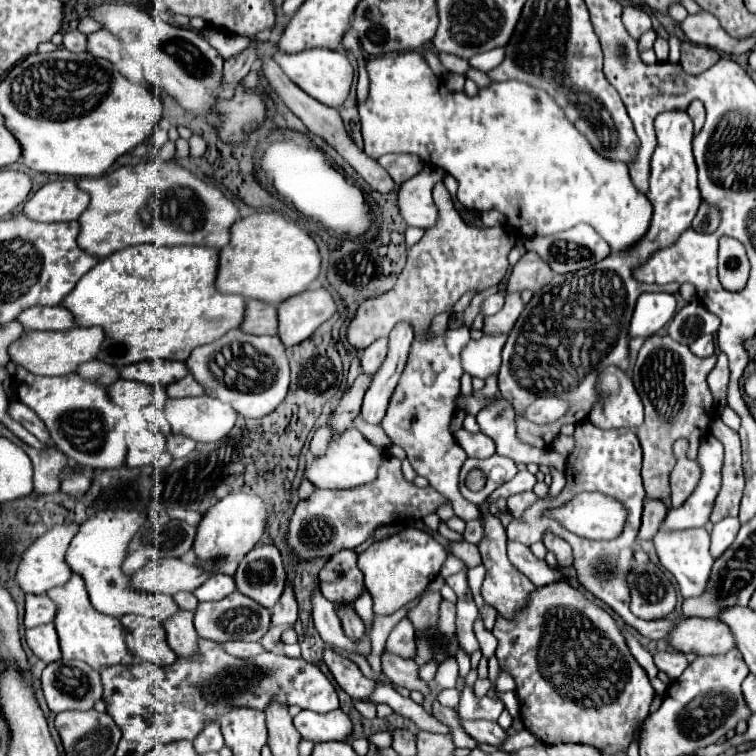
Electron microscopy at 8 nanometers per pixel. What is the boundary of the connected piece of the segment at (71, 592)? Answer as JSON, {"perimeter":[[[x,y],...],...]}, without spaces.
{"perimeter":[[[73,573],[71,581],[67,585],[63,585],[61,589],[51,589],[47,595],[59,607],[59,613],[55,617],[55,627],[59,633],[63,659],[85,661],[95,671],[101,671],[103,667],[111,667],[111,665],[143,663],[139,657],[135,657],[133,635],[121,625],[119,619],[103,615],[97,609],[93,609],[93,605],[89,603],[89,597],[85,593],[85,581],[81,581],[81,577],[77,577],[77,573]]]}

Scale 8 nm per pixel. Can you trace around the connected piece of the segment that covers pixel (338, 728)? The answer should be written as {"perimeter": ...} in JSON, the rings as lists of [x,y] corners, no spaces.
{"perimeter":[[[301,711],[293,719],[297,731],[301,733],[303,739],[309,739],[313,743],[323,743],[323,741],[347,741],[349,735],[353,733],[351,719],[341,711],[329,711],[325,715],[313,713],[313,711]]]}

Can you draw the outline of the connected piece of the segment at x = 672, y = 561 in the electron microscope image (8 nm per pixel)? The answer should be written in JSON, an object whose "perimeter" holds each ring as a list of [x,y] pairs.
{"perimeter":[[[659,529],[653,537],[655,551],[659,555],[659,561],[665,569],[669,569],[681,589],[681,595],[685,599],[703,595],[707,587],[707,579],[711,573],[711,553],[709,553],[709,533],[707,529],[685,529],[685,531],[665,531]]]}

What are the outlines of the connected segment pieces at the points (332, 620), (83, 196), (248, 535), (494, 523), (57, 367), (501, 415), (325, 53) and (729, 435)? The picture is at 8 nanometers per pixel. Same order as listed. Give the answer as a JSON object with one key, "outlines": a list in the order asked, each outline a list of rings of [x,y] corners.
{"outlines":[[[[319,591],[313,593],[311,601],[313,601],[315,627],[317,627],[317,631],[319,631],[319,635],[325,643],[335,645],[335,647],[345,649],[345,651],[351,651],[351,653],[359,653],[363,657],[371,655],[371,643],[369,643],[367,635],[363,635],[359,641],[353,641],[343,633],[341,621],[337,617],[335,607],[333,607],[331,601],[327,601]]],[[[51,181],[43,185],[37,193],[33,193],[25,207],[23,215],[31,221],[43,223],[59,223],[59,221],[75,221],[85,207],[89,205],[89,195],[77,187],[75,181]]],[[[251,493],[227,495],[217,505],[213,505],[197,525],[197,535],[193,543],[195,557],[199,561],[209,561],[223,557],[239,557],[249,553],[265,531],[265,519],[267,519],[267,509],[259,497],[253,497]]],[[[485,499],[481,505],[479,505],[479,511],[481,511],[481,525],[483,525],[483,539],[477,543],[479,551],[481,551],[481,557],[483,557],[483,565],[487,569],[487,575],[485,575],[485,581],[483,581],[483,587],[481,587],[481,595],[485,599],[485,603],[489,603],[491,607],[495,607],[501,615],[505,617],[513,617],[517,609],[525,607],[525,601],[529,597],[529,593],[535,589],[535,585],[517,569],[513,569],[513,565],[509,563],[507,559],[507,549],[505,549],[505,527],[501,525],[499,517],[497,515],[491,515],[489,513],[489,505],[491,501]]],[[[73,327],[67,331],[29,331],[13,341],[7,349],[13,363],[21,365],[35,375],[67,375],[77,369],[77,365],[95,359],[101,341],[105,339],[103,331],[97,327]]],[[[499,399],[493,405],[485,407],[477,415],[477,423],[481,427],[481,433],[491,437],[497,445],[497,455],[509,457],[516,464],[529,464],[531,461],[541,465],[553,466],[559,471],[565,471],[567,458],[548,449],[535,449],[517,439],[515,433],[515,411],[505,401]]],[[[309,49],[309,51],[301,51],[295,55],[287,55],[287,53],[275,53],[273,59],[281,65],[281,69],[287,73],[289,79],[295,81],[295,85],[299,85],[307,95],[311,95],[313,99],[339,109],[351,89],[353,83],[353,65],[349,63],[347,55],[339,53],[339,51],[331,51],[331,49]]],[[[715,419],[711,425],[711,435],[717,437],[725,447],[725,461],[721,469],[721,491],[715,499],[715,507],[711,513],[711,523],[717,523],[725,517],[737,517],[739,503],[745,487],[743,467],[741,467],[741,443],[739,435],[731,431],[721,419]]]]}

